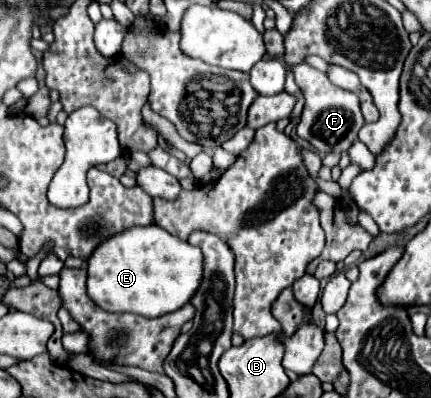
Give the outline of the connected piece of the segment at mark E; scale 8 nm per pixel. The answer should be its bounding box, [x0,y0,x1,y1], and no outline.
[86,224,202,318]

